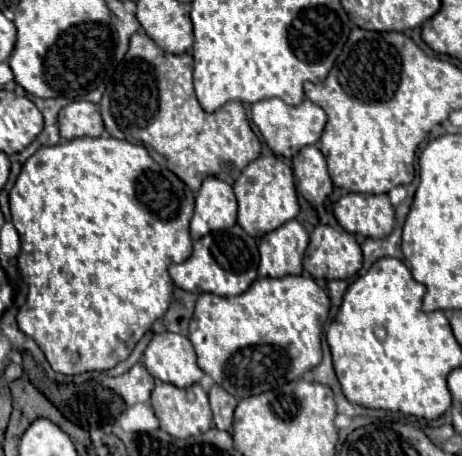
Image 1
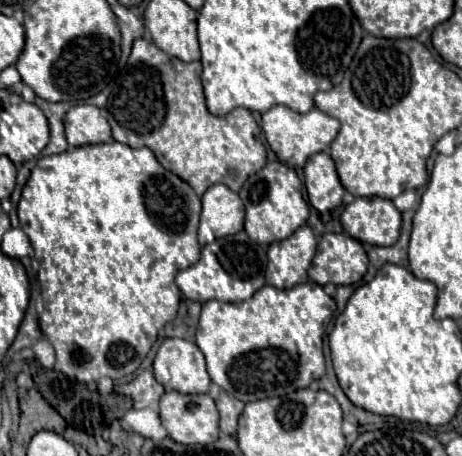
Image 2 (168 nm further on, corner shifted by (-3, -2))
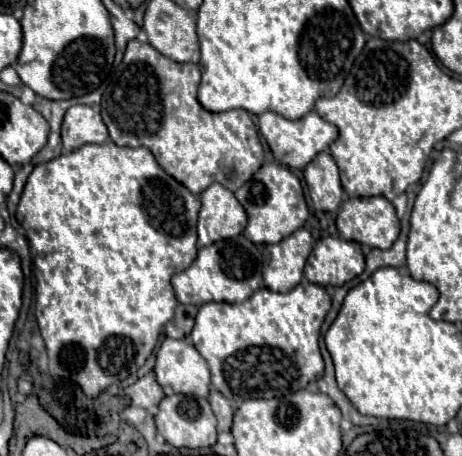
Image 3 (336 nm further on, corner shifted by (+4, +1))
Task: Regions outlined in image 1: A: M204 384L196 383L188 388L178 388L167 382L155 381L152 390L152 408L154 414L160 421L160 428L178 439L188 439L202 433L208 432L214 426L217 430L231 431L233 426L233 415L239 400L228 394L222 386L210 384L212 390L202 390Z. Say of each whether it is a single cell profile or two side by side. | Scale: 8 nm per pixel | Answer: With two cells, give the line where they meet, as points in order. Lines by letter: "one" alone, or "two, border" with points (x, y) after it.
A: two, border (208, 390), (208, 402), (214, 425)

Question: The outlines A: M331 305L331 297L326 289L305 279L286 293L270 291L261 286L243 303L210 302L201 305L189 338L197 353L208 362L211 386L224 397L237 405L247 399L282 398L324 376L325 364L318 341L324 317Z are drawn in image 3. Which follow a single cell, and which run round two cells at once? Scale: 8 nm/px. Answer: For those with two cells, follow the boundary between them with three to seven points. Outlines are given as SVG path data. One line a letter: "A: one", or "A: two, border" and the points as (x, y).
A: one

